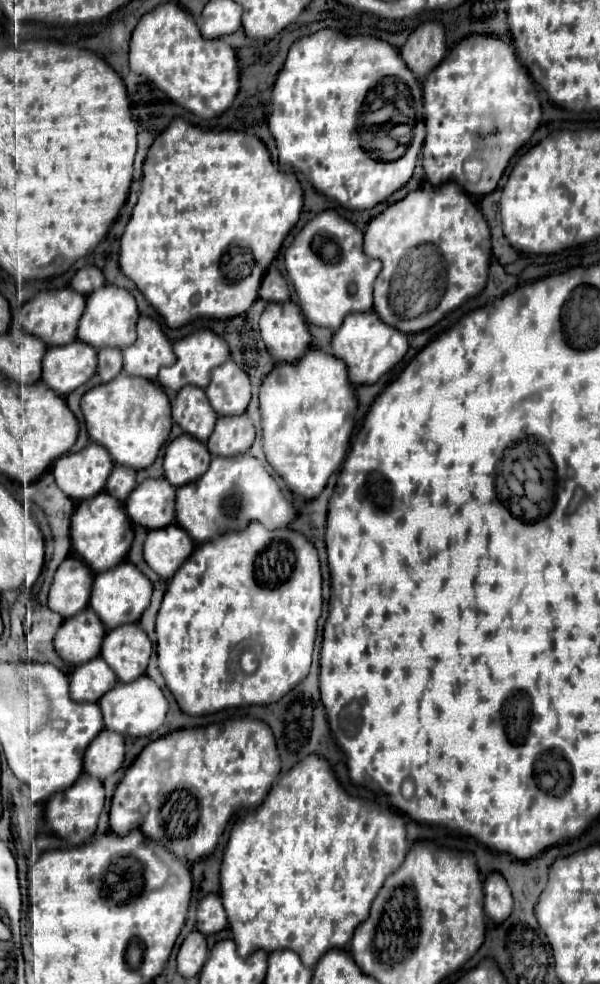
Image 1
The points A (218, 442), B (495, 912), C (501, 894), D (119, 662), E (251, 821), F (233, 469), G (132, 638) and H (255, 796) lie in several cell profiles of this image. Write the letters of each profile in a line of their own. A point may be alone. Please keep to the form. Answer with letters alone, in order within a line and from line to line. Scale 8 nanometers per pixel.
A
B C
D G
E
F
H

